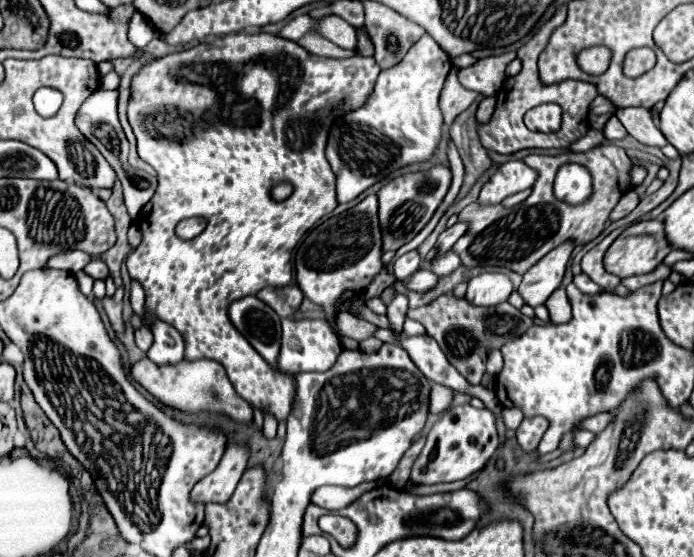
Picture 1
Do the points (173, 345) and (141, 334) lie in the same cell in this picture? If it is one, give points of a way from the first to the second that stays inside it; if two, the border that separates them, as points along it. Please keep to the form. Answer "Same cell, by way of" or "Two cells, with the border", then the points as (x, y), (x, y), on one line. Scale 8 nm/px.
Two cells, with the border (147, 352), (150, 350), (150, 347), (153, 345), (154, 342), (154, 336), (152, 331), (150, 331), (149, 326)

